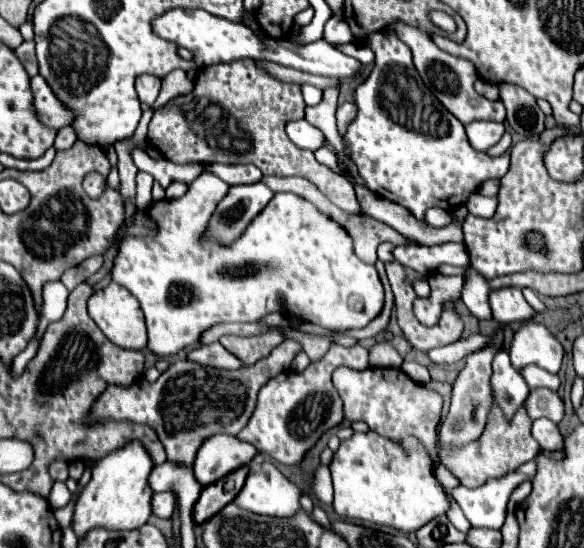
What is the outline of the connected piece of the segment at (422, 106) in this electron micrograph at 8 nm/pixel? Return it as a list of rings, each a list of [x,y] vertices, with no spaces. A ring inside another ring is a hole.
[[[386,30],[371,34],[370,40],[365,40],[365,44],[376,54],[376,66],[366,78],[366,82],[356,88],[358,116],[348,126],[346,140],[352,150],[352,160],[358,166],[358,174],[372,192],[380,192],[382,198],[402,204],[418,220],[424,220],[424,212],[428,208],[438,206],[446,210],[456,210],[458,206],[466,204],[470,194],[476,192],[484,180],[502,178],[508,172],[508,154],[490,158],[486,152],[474,150],[470,146],[464,132],[464,124],[458,120],[452,122],[452,118],[448,118],[452,114],[448,114],[446,108],[436,100],[436,96],[422,84],[412,64],[410,48],[394,32]]]

